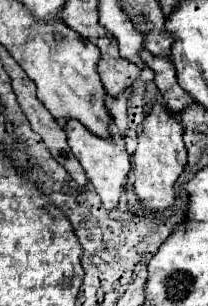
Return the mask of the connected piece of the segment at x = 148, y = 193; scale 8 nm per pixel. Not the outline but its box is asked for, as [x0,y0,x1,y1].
[132,104,186,212]

